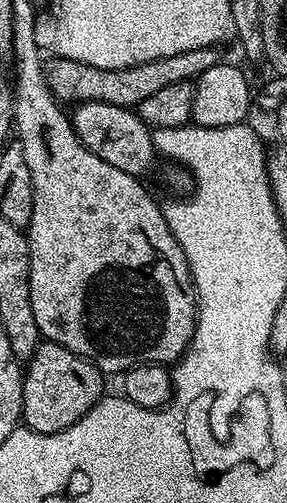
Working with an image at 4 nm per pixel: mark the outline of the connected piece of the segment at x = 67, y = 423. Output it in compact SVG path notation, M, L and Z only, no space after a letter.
M47 339L41 340L31 357L27 358L22 376L22 421L36 433L61 433L63 429L69 429L87 415L106 393L105 374L84 357Z

